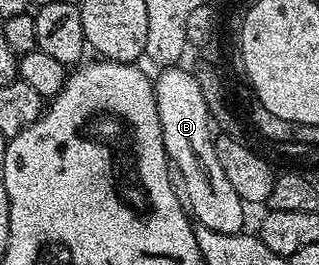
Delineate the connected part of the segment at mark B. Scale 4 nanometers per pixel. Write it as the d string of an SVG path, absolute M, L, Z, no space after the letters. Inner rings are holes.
M167 66L164 67L160 72L162 72L159 76L156 75L154 86L155 86L155 97L157 98L157 108L158 108L158 117L161 119L161 126L162 126L162 140L165 142L165 148L167 152L168 159L172 164L172 167L175 169L177 168L179 172L176 170L177 178L179 178L180 187L181 187L181 194L186 202L188 211L190 215L194 218L194 221L200 226L205 227L207 229L215 230L218 233L237 233L242 231L242 224L243 224L243 208L242 204L243 201L241 200L240 196L237 194L236 190L234 190L233 186L230 185L229 180L225 175L225 170L222 169L221 164L218 161L217 157L217 150L215 148L215 132L213 129L213 117L208 110L208 104L205 102L204 95L201 94L200 84L196 82L196 78L192 71L187 71L182 69L181 66Z

